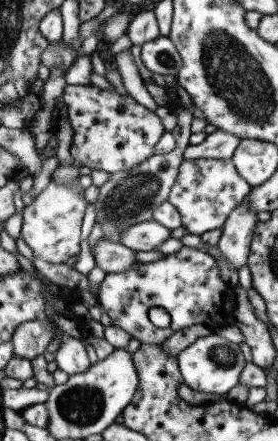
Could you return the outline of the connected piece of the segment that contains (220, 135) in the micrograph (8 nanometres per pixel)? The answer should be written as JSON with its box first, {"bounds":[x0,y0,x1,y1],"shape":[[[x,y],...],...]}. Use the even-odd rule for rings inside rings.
{"bounds":[182,130,240,161],"shape":[[[214,130],[212,133],[206,134],[205,140],[199,145],[188,145],[182,152],[182,161],[229,159],[238,143],[240,140],[236,138],[236,135]]]}

